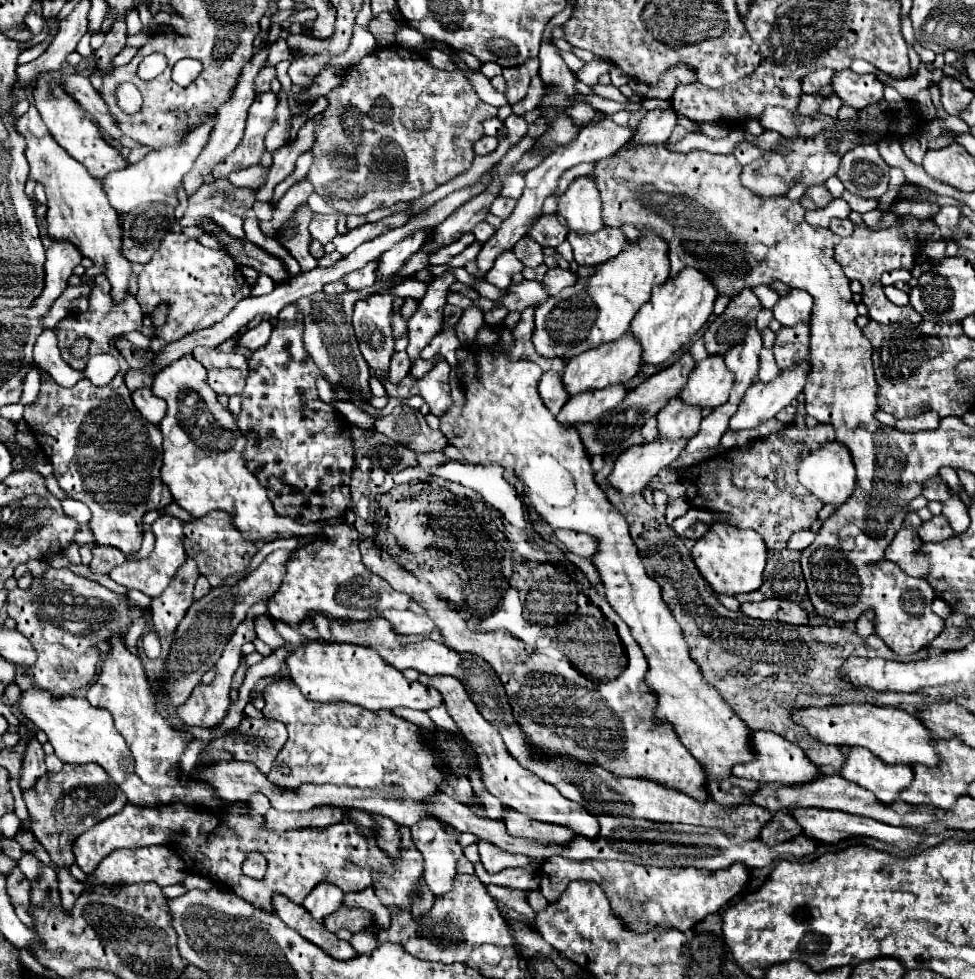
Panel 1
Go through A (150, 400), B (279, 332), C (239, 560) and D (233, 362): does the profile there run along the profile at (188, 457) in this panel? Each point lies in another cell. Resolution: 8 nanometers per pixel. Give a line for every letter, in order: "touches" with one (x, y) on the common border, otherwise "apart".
A: touches (165, 403)
B: touches (263, 484)
C: touches (230, 522)
D: touches (206, 374)

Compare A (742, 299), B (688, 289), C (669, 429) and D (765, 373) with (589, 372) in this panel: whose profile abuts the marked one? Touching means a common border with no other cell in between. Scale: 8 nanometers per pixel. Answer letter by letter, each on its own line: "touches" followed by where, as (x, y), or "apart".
A: apart
B: touches (639, 343)
C: apart
D: apart

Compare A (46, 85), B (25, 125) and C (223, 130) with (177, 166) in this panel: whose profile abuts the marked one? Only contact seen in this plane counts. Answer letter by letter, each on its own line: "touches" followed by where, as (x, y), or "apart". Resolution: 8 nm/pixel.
A: touches (115, 170)
B: touches (108, 197)
C: touches (202, 147)

